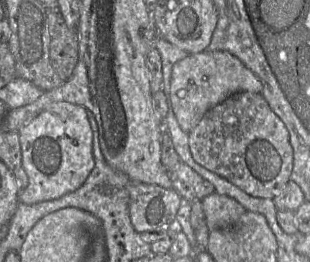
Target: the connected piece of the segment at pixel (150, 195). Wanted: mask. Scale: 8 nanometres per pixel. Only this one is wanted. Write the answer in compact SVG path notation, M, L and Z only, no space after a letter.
M130 181L130 219L138 232L154 231L162 226L174 226L182 198L174 188Z

